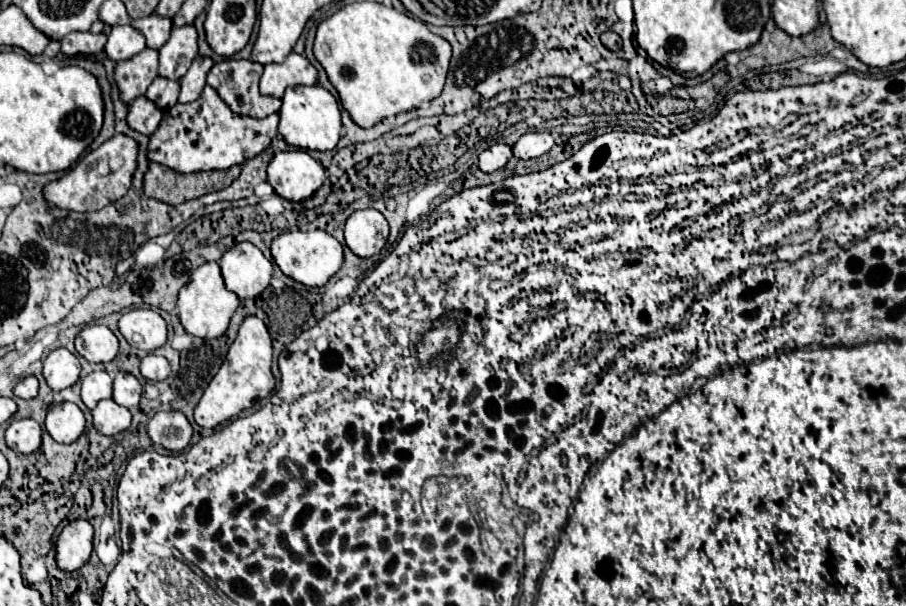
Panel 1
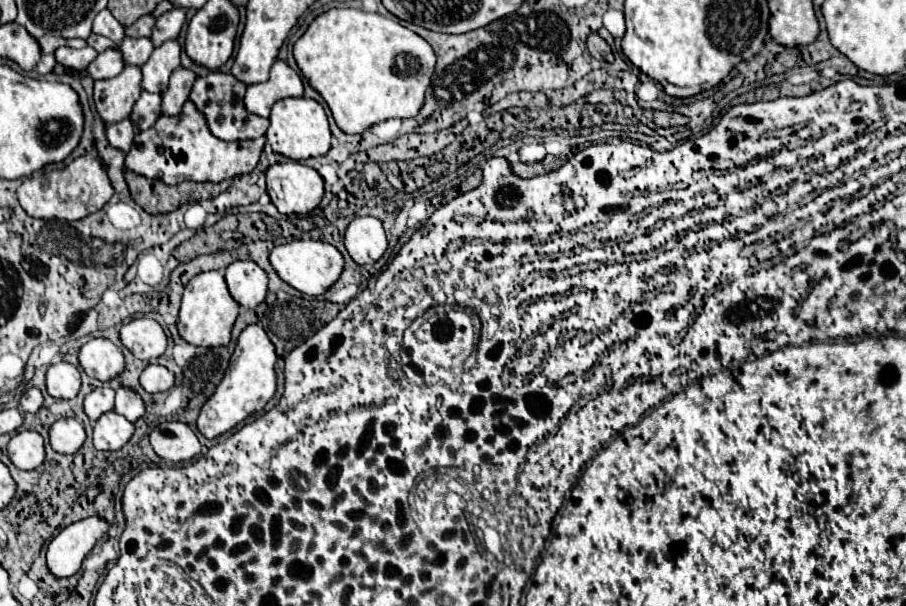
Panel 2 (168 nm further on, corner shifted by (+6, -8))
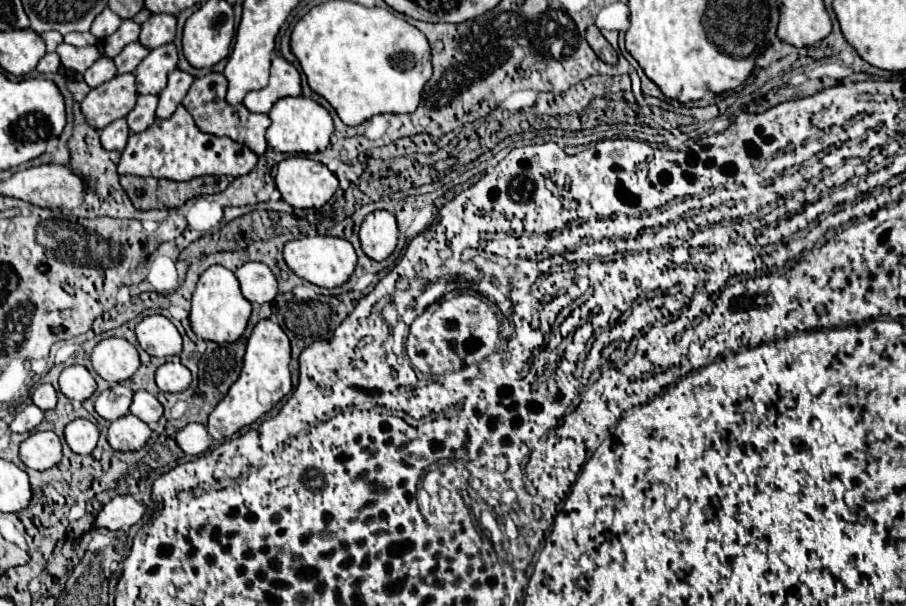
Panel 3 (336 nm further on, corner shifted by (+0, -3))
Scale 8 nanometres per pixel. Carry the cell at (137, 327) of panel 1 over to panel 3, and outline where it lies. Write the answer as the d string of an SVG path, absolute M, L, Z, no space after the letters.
M147 316L135 328L141 348L157 358L175 356L183 348L183 338L175 324L165 316Z

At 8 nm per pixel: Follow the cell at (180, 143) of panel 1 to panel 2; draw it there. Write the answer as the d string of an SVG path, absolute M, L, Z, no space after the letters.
M187 101L179 115L175 117L161 115L151 129L139 131L135 135L133 147L125 159L125 167L139 175L161 179L167 185L179 185L181 181L219 183L227 177L251 173L259 161L263 145L265 137L231 141L231 143L217 139L209 131L205 115L191 101Z

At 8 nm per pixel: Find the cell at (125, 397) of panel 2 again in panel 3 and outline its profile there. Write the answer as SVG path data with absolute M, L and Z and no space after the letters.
M139 390L139 392L135 392L133 404L131 404L131 414L141 418L143 422L151 424L151 422L157 422L163 416L163 406L153 394Z

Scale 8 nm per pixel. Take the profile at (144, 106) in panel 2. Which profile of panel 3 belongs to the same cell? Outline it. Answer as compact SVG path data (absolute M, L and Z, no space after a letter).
M139 96L135 108L127 114L127 124L131 132L141 132L155 120L155 108L157 108L157 96Z

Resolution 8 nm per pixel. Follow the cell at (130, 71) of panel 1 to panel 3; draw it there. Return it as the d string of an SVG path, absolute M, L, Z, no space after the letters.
M119 74L113 80L93 88L81 102L87 126L101 130L117 118L125 118L137 100L133 74Z

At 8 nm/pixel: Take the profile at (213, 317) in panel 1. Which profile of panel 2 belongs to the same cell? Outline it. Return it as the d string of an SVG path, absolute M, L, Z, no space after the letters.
M205 271L205 273L195 275L183 291L177 329L179 329L179 335L191 345L219 347L219 345L229 343L231 327L233 327L237 315L239 315L239 305L231 299L225 279L223 279L223 273L221 271Z

